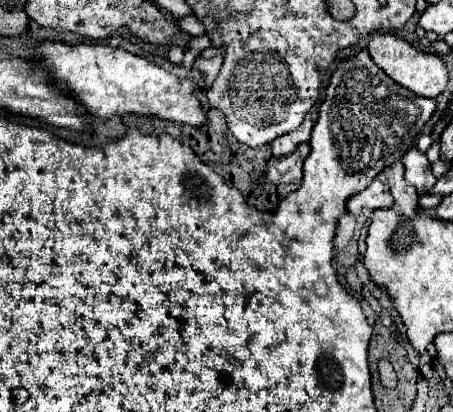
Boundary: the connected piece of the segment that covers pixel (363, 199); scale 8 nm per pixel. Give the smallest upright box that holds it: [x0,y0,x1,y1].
[346,178,392,216]

